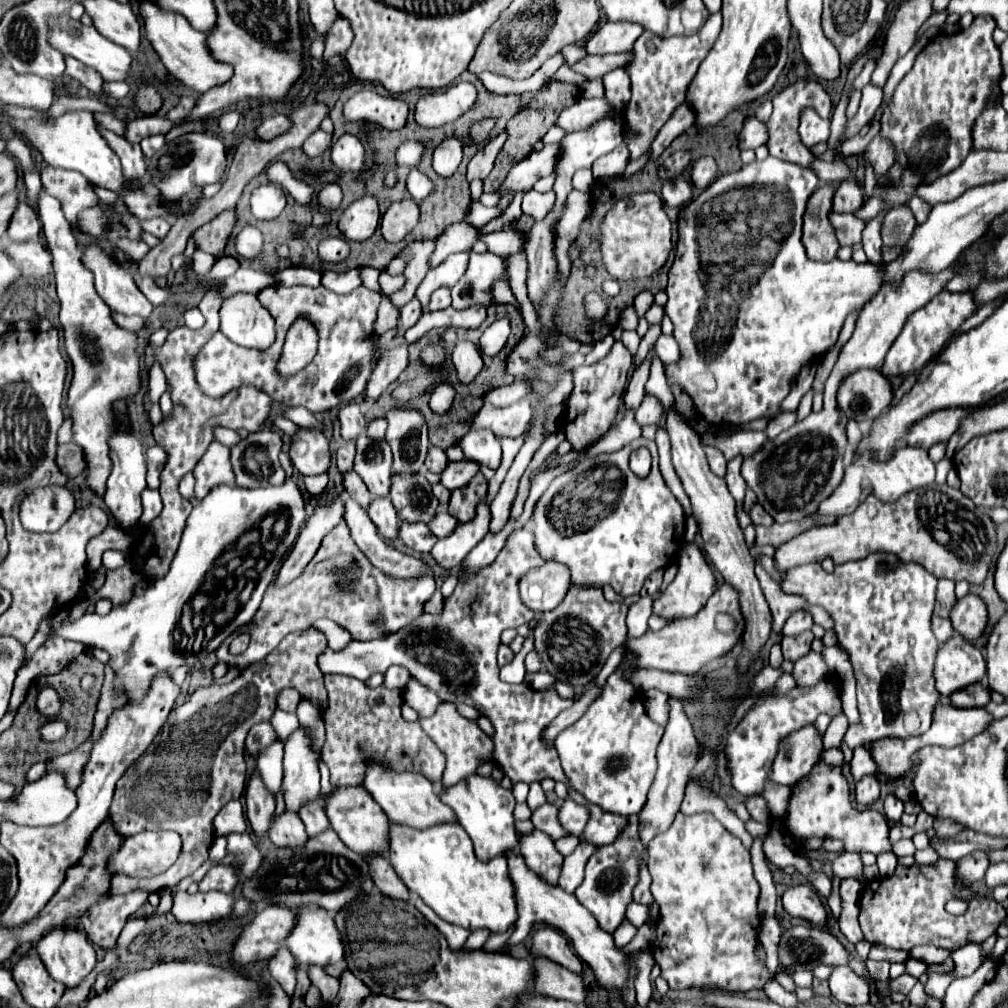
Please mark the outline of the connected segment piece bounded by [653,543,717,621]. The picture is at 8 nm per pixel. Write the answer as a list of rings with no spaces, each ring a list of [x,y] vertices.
[[[687,545],[681,555],[679,555],[679,569],[675,579],[669,583],[669,587],[665,589],[665,593],[653,603],[653,613],[663,617],[663,619],[687,619],[697,615],[697,611],[701,611],[701,607],[705,607],[709,595],[713,595],[713,591],[717,589],[717,581],[715,575],[705,559],[705,555],[701,553],[701,549],[697,545]]]

